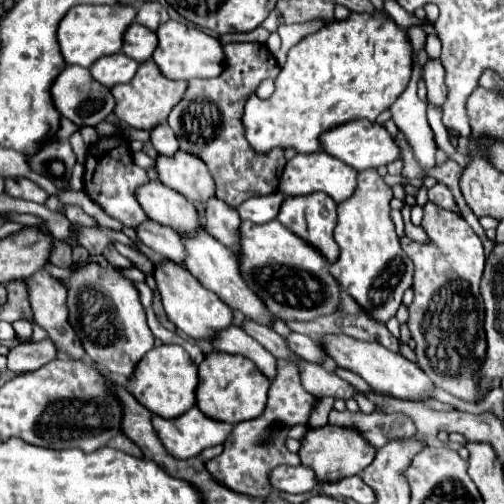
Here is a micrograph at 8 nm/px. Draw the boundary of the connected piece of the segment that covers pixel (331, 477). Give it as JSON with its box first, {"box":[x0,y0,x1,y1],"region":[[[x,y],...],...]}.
{"box":[300,425,376,483],"region":[[[324,425],[324,427],[308,427],[306,439],[300,443],[300,459],[304,467],[310,467],[320,483],[336,483],[338,479],[346,475],[358,475],[362,469],[366,469],[374,459],[376,449],[368,445],[358,431],[350,427],[336,427],[336,425]]]}

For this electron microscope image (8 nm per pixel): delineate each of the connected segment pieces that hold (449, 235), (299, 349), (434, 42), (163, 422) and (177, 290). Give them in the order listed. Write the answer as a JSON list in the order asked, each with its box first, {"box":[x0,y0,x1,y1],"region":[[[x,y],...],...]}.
[{"box":[402,203,486,403],"region":[[[434,203],[424,205],[422,227],[426,229],[430,241],[422,247],[402,247],[408,257],[414,261],[414,301],[408,307],[410,319],[408,327],[412,331],[412,339],[416,341],[416,359],[422,371],[430,375],[436,387],[452,393],[458,399],[466,399],[470,403],[484,401],[482,391],[478,391],[478,367],[482,367],[482,359],[486,357],[486,331],[484,331],[484,303],[480,295],[480,277],[484,271],[484,249],[482,241],[476,237],[472,227],[452,211],[440,209]]]},{"box":[286,333,328,363],"region":[[[290,333],[290,335],[286,337],[286,341],[288,341],[290,349],[292,349],[296,355],[300,355],[302,359],[306,359],[306,361],[312,361],[312,363],[324,363],[324,361],[328,359],[324,347],[322,347],[318,341],[306,337],[306,335]]]},{"box":[426,35,442,59],"region":[[[428,35],[426,37],[426,53],[430,59],[440,59],[442,50],[441,41],[436,35]]]},{"box":[152,407,232,459],"region":[[[192,407],[178,419],[162,419],[152,415],[152,427],[172,457],[190,459],[206,447],[224,443],[232,431],[230,423],[208,419],[198,407]]]},{"box":[154,261,234,341],"region":[[[172,261],[160,263],[154,267],[154,279],[158,283],[158,291],[162,295],[162,305],[166,309],[168,319],[186,335],[190,335],[194,339],[212,341],[214,335],[218,335],[220,331],[224,331],[232,325],[232,319],[234,319],[232,309],[218,295],[204,289],[198,283],[198,279],[194,279],[190,275],[190,271],[186,271],[182,265],[176,265]]]}]

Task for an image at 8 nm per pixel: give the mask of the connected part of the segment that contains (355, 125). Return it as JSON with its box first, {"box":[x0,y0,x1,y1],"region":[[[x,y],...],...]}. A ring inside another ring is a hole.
{"box":[320,121,400,171],"region":[[[348,121],[344,125],[338,125],[334,129],[328,129],[326,133],[320,135],[320,149],[326,151],[328,155],[344,161],[346,165],[354,167],[356,171],[364,171],[364,169],[378,169],[380,165],[388,165],[390,161],[400,157],[400,149],[394,143],[394,139],[390,137],[390,133],[380,127],[378,123],[372,121]]]}

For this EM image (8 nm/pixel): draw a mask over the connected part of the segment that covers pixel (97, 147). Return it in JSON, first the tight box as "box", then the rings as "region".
{"box":[84,133,150,229],"region":[[[122,133],[104,135],[94,145],[88,147],[86,171],[84,171],[84,191],[104,213],[118,219],[122,225],[136,229],[140,223],[148,221],[148,215],[138,205],[138,199],[136,199],[136,189],[148,181],[150,179],[146,175],[146,169],[134,163],[128,141],[122,137]]]}

